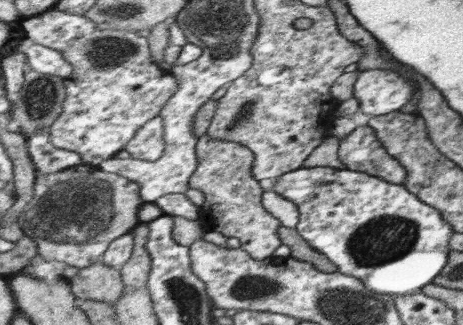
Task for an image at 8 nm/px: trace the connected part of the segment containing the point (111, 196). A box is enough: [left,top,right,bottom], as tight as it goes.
[31,165,145,269]

